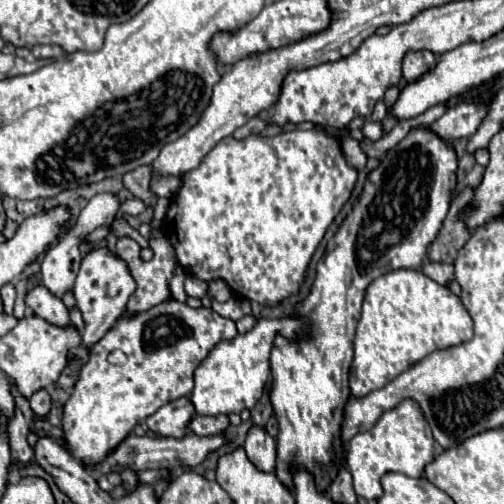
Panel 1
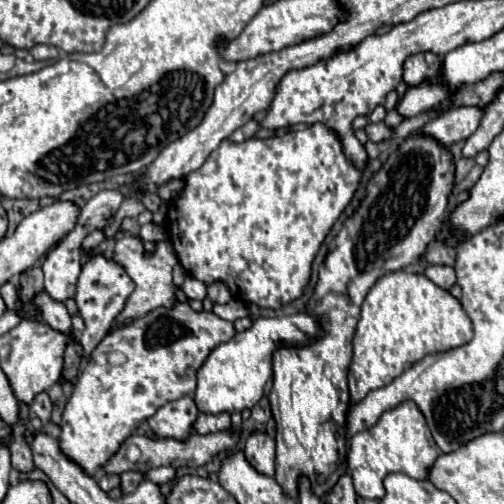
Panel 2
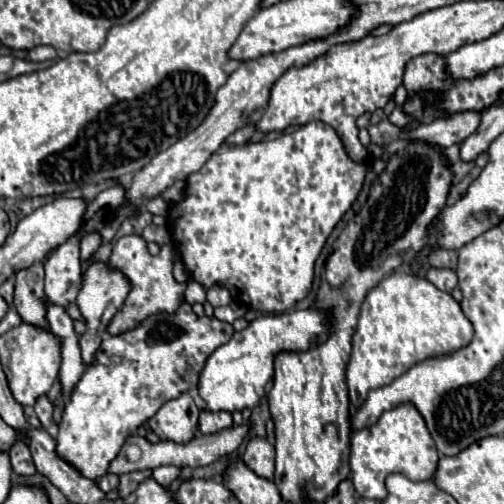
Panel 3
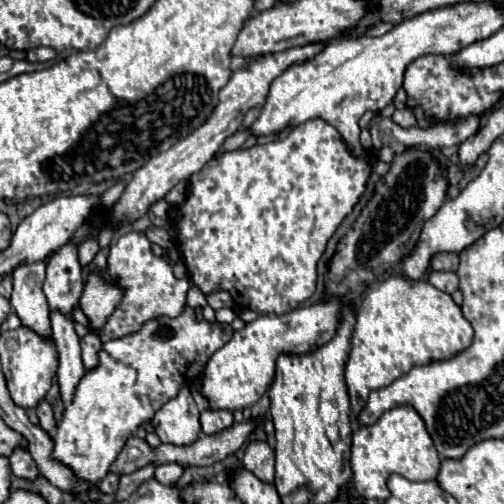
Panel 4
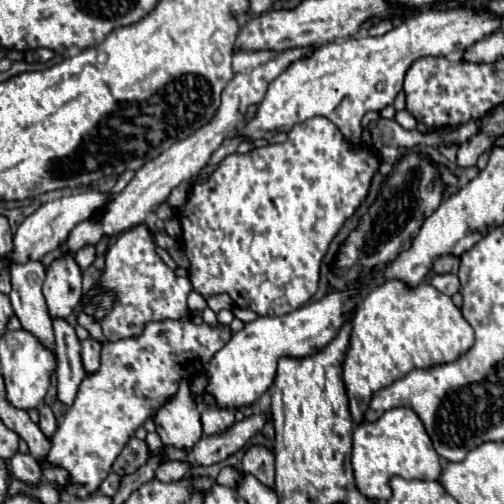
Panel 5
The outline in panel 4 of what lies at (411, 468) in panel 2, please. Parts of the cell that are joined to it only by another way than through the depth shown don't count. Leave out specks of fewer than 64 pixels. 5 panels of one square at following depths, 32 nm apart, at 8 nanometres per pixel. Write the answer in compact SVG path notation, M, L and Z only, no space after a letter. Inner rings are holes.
M396 406L384 412L376 424L360 426L352 434L352 484L364 498L386 500L388 478L400 474L408 480L436 480L440 472L440 456L424 428L422 418L412 406Z

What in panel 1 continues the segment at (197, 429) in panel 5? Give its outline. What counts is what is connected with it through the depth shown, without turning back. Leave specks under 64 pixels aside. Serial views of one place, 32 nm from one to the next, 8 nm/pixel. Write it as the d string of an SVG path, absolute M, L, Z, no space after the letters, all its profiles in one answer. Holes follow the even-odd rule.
M178 398L174 402L164 404L152 416L146 418L146 426L158 436L184 438L188 432L190 420L196 416L192 402L188 398Z

